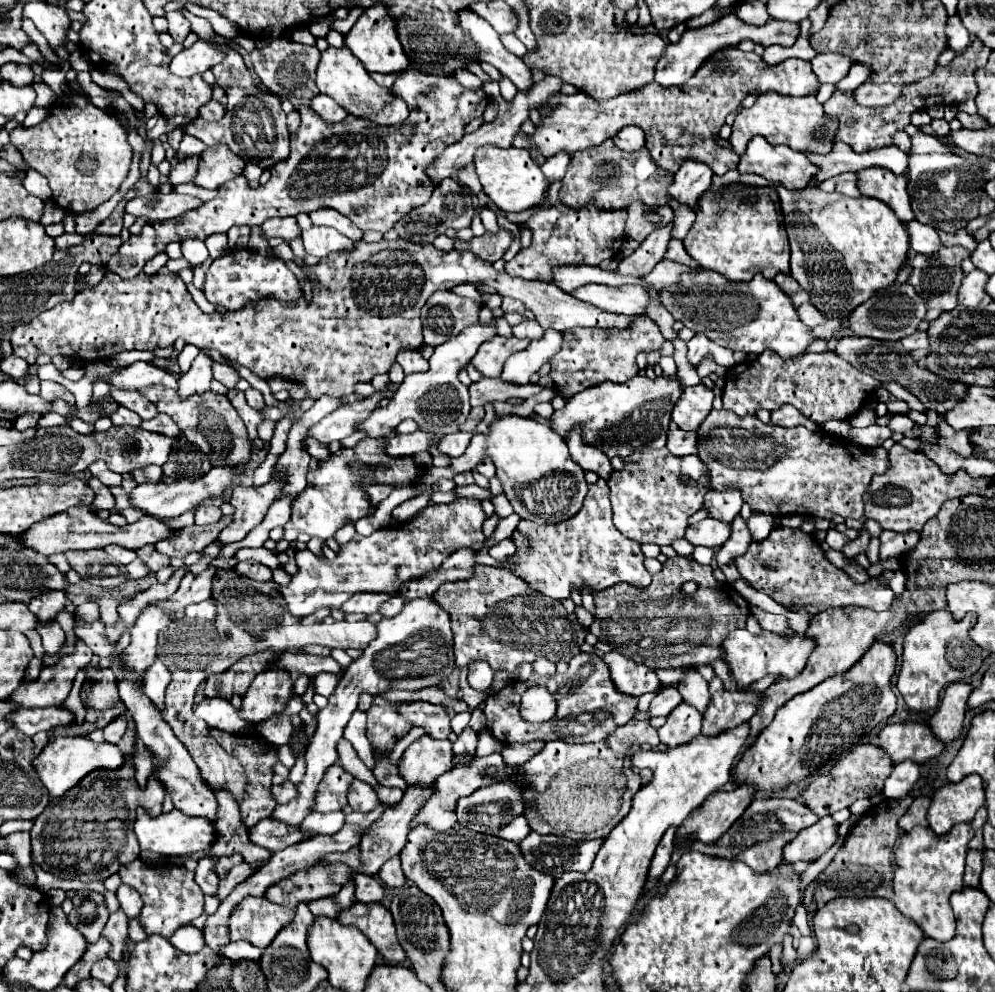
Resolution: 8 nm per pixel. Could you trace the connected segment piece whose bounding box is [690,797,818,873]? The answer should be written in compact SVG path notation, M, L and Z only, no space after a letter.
M782 797L754 799L750 807L744 811L744 815L718 839L716 845L704 845L700 841L694 841L690 849L702 851L714 857L726 857L726 859L732 857L732 859L744 861L758 873L766 873L766 871L772 871L782 861L784 845L788 845L802 829L806 829L816 821L818 821L818 815L800 801L782 799Z

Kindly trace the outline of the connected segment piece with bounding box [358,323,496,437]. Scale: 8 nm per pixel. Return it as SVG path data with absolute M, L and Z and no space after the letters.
M470 325L466 333L460 333L454 337L454 341L446 341L444 345L438 345L434 349L434 355L430 357L430 369L426 373L412 373L406 375L404 381L400 383L398 391L394 393L394 399L390 401L388 407L378 407L374 413L360 425L358 429L366 431L370 437L386 437L392 433L402 419L414 419L420 429L438 433L438 435L450 435L456 433L458 427L468 419L470 415L470 401L468 401L468 387L462 385L456 377L458 369L466 367L468 361L474 357L478 351L478 345L482 341L488 341L496 333L496 325Z

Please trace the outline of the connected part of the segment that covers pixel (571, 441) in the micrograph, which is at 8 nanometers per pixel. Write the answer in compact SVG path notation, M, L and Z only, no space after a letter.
M574 425L568 433L566 433L566 443L570 449L570 457L584 469L584 471L594 471L598 473L602 479L608 479L610 473L614 471L610 465L610 459L606 453L602 453L600 449L596 449L596 445L590 445L582 439L582 425Z

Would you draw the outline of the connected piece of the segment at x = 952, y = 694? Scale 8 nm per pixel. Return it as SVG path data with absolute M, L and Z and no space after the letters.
M954 683L944 691L936 713L928 721L938 739L948 743L962 735L964 715L968 711L968 697L972 691L974 687L970 683Z

